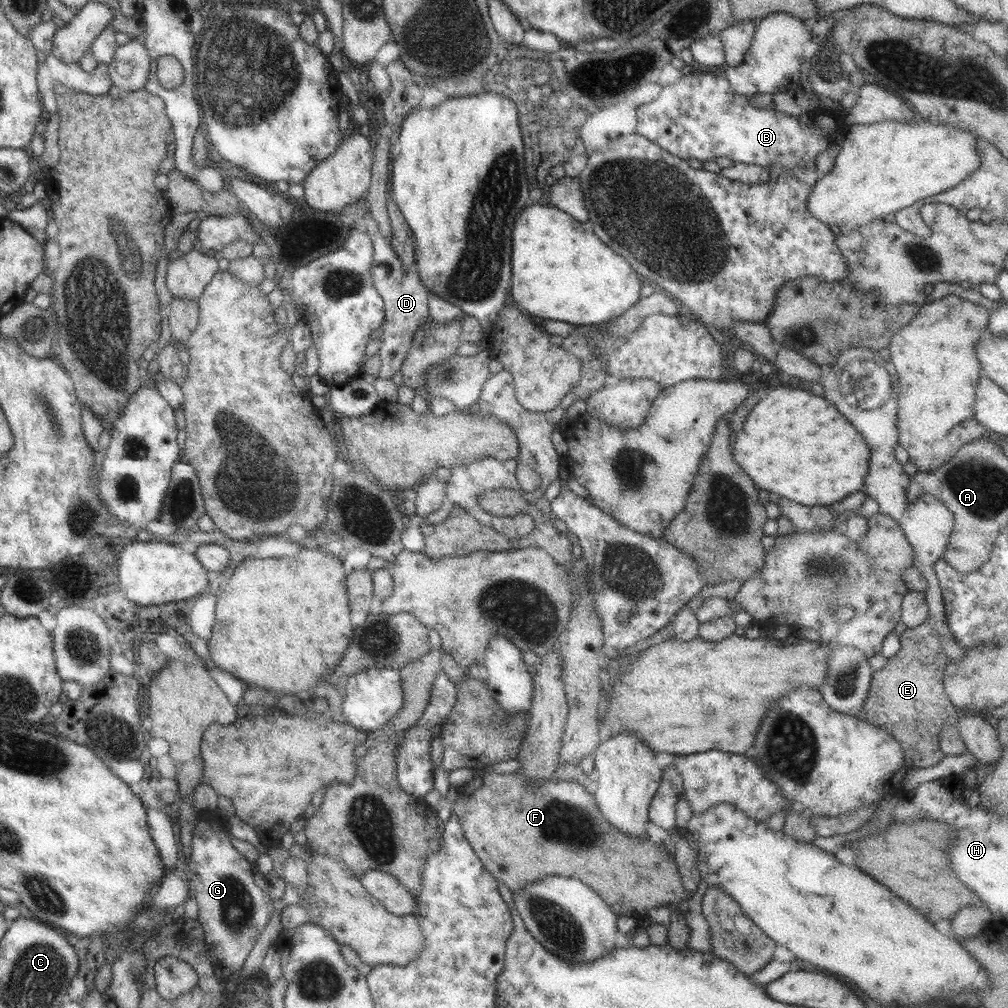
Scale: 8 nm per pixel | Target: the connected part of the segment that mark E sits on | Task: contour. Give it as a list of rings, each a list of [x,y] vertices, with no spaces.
[[[925,621],[913,628],[907,627],[900,634],[899,642],[901,646],[897,654],[886,659],[886,663],[878,671],[872,671],[868,695],[856,717],[886,730],[886,733],[899,743],[907,769],[925,768],[946,758],[938,743],[940,732],[942,726],[955,725],[960,712],[954,708],[945,694],[943,671],[947,659],[929,622]]]

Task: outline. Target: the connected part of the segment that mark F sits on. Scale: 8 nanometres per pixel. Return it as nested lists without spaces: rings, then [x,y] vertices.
[[[484,772],[474,775],[458,789],[452,813],[457,816],[464,838],[482,866],[496,882],[503,882],[511,892],[549,877],[549,874],[575,878],[590,886],[617,917],[629,915],[637,920],[638,925],[647,917],[650,908],[669,907],[669,904],[679,904],[684,908],[685,902],[690,898],[681,884],[673,855],[661,843],[656,845],[648,838],[631,838],[615,830],[615,826],[611,826],[599,814],[593,795],[586,791],[583,782],[554,777],[530,782],[516,772]]]

